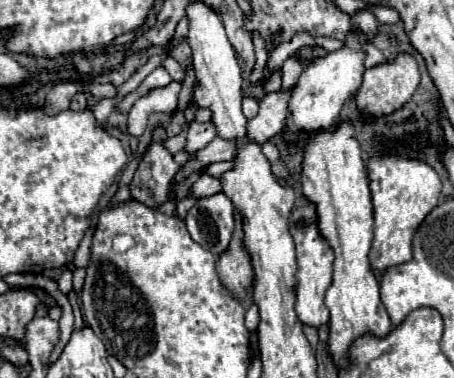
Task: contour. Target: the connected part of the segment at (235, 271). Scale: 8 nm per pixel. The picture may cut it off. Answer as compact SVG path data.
M239 216L235 220L231 244L217 260L217 272L221 276L221 282L229 288L229 292L237 300L243 300L247 290L253 284L255 274L253 274L253 266L251 266L251 256L249 256L247 248L243 246L243 230L241 230Z

